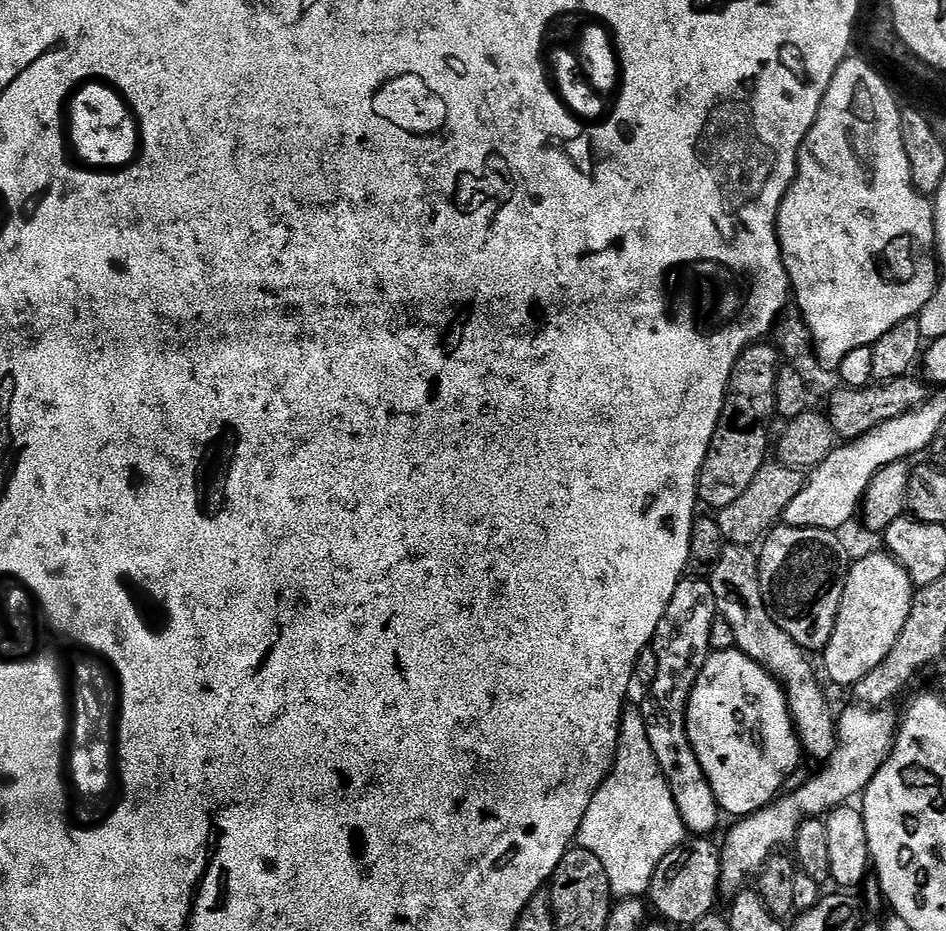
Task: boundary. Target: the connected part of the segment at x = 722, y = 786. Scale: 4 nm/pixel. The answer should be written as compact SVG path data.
M728 648L724 652L713 651L709 655L688 699L686 726L690 746L710 782L710 790L714 790L721 813L728 815L729 812L732 818L749 816L777 799L781 791L779 788L802 761L800 740L792 725L792 712L788 708L788 693L784 685L761 664L736 648Z

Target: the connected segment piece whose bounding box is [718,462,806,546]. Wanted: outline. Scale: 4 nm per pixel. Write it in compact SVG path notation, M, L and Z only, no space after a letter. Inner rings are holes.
M766 462L754 474L754 482L742 490L742 498L730 502L730 506L719 509L720 529L728 544L755 545L781 523L786 506L804 488L806 476L799 468L788 468L779 462Z

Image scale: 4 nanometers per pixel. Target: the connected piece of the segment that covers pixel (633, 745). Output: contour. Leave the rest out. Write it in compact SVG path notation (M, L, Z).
M625 707L620 716L616 761L608 771L608 776L600 783L598 791L593 794L590 806L582 818L582 826L578 833L579 847L590 850L590 854L594 854L598 862L602 862L606 878L610 878L613 897L640 898L651 889L654 870L658 870L658 862L662 862L662 858L666 858L670 850L683 844L685 839L686 829L674 806L670 786L658 766L658 758L654 758L653 748L650 747L643 711L639 707Z

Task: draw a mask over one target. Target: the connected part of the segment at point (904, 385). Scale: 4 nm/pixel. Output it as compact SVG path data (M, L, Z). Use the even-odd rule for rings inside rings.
M909 374L899 376L898 379L881 381L879 384L871 384L865 388L847 389L841 388L828 399L828 417L832 429L841 441L847 442L864 436L870 430L877 428L884 421L900 417L902 414L912 412L929 399L930 388L923 379Z

